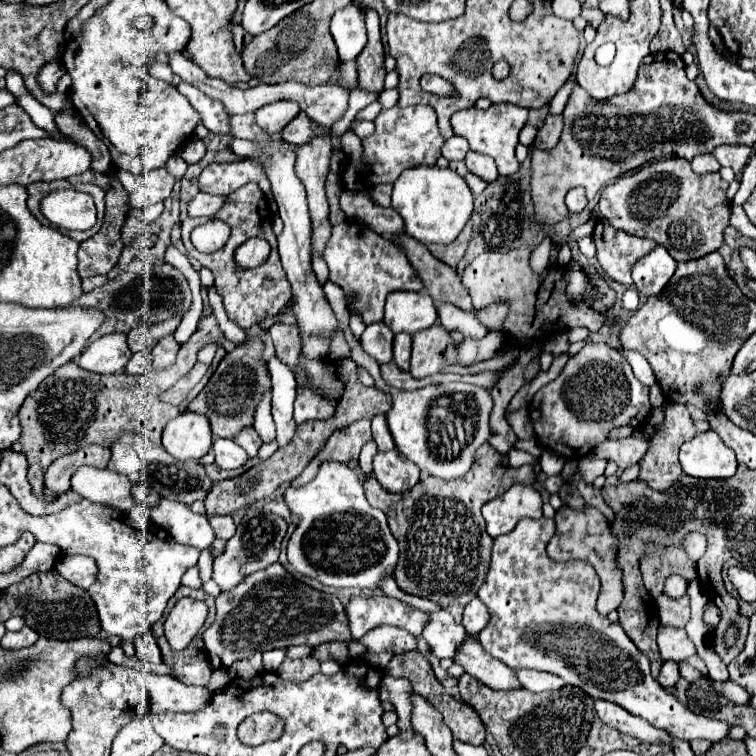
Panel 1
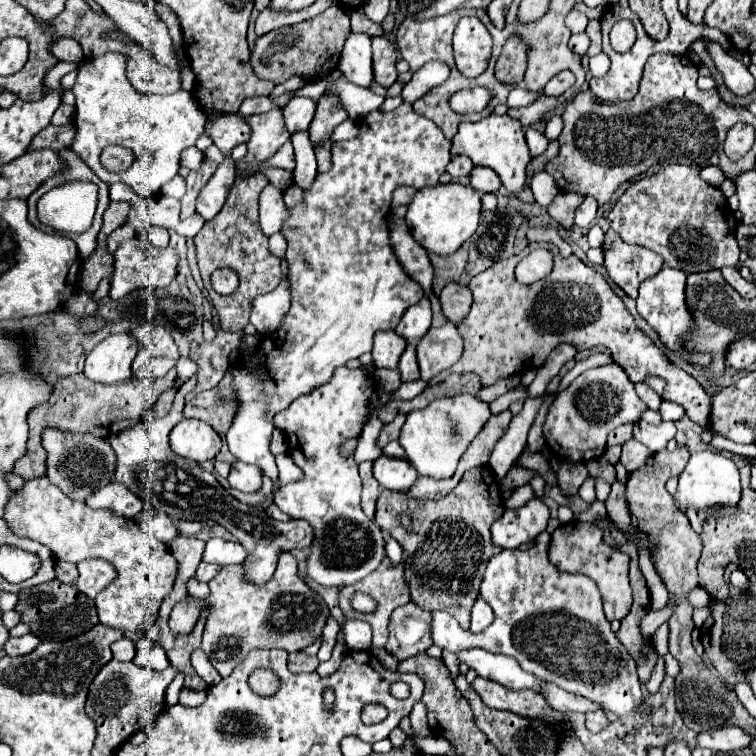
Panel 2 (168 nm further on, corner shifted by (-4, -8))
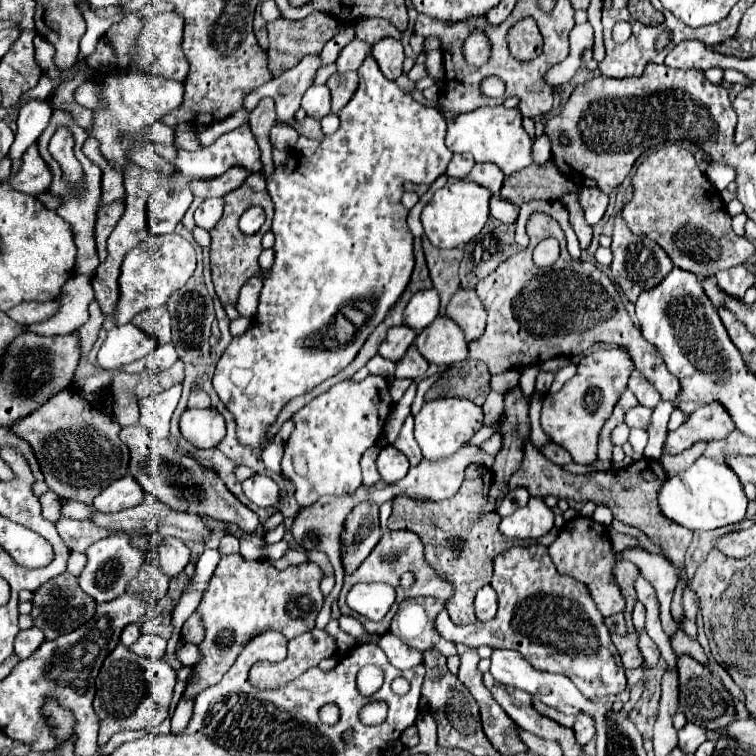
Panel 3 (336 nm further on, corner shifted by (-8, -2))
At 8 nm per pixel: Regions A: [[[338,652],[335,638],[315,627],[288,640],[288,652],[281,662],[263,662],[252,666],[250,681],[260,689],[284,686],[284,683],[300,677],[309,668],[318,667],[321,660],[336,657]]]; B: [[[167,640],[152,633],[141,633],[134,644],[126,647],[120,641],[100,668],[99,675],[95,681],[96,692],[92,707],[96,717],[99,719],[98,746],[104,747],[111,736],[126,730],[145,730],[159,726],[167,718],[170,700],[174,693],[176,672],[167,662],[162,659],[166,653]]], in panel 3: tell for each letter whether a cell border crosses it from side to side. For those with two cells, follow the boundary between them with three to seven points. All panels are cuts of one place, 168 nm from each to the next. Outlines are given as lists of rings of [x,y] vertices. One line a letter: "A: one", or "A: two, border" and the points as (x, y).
A: one
B: two, border (127, 647), (134, 653), (151, 660), (161, 659)

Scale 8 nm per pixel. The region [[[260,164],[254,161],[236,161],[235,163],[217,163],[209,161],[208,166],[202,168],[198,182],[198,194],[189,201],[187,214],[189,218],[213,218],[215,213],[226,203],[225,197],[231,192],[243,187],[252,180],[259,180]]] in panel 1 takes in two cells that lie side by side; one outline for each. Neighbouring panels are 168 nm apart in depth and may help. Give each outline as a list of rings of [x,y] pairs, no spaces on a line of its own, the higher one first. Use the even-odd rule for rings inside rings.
[[[209,161],[208,166],[202,168],[198,182],[198,192],[205,192],[206,194],[228,196],[231,192],[243,187],[252,180],[259,180],[260,164],[254,161],[236,161],[235,163],[217,163],[216,161]]]
[[[198,192],[191,201],[189,201],[187,214],[189,218],[213,218],[215,213],[223,207],[226,196],[206,194]]]

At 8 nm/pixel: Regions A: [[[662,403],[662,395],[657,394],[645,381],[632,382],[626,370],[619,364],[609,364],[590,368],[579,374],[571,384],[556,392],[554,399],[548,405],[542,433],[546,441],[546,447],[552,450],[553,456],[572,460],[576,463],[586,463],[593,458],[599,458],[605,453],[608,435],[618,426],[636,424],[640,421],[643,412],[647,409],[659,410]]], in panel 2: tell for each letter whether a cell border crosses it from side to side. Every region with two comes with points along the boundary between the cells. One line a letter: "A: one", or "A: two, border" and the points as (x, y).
A: two, border (634, 383), (634, 389), (638, 397), (648, 407)

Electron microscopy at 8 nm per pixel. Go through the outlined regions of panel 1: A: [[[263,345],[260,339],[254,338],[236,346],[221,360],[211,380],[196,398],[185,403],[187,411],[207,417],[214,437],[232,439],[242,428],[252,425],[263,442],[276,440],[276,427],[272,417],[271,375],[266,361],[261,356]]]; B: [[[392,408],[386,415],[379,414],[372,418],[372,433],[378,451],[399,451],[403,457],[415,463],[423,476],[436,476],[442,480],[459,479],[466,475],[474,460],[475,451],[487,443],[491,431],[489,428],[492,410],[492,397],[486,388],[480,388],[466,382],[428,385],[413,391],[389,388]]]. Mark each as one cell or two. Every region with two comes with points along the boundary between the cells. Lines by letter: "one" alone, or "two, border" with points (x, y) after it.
A: two, border (270, 390), (267, 390), (256, 404), (252, 425)
B: two, border (386, 415), (388, 430), (396, 448)

